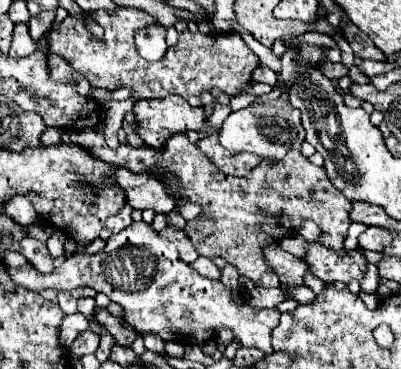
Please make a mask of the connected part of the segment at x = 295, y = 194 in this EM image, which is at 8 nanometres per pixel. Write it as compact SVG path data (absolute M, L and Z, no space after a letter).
M179 133L167 139L165 153L153 147L129 147L121 145L119 149L89 149L95 157L113 163L117 167L125 167L129 171L141 173L151 171L153 167L169 169L181 183L183 195L191 203L199 203L203 207L203 215L187 221L185 233L191 237L199 255L213 259L221 255L227 263L235 265L241 275L255 281L257 287L277 287L279 277L265 261L265 247L281 245L281 239L299 235L301 223L311 219L321 227L321 235L317 243L323 243L331 249L343 249L343 241L347 237L347 229L351 221L351 201L335 189L325 173L325 167L313 165L301 151L289 151L279 163L271 159L263 159L253 171L243 177L223 175L203 155L197 145L193 145L187 135Z

